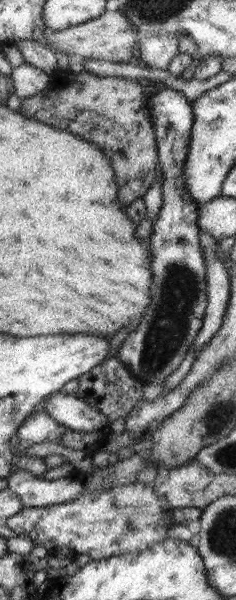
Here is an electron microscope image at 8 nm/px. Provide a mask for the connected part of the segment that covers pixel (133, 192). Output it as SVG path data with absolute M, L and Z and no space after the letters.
M57 69L52 74L53 81L38 94L25 98L18 112L29 119L35 119L53 127L61 127L77 137L94 143L108 157L116 177L118 200L123 208L128 208L136 199L143 198L150 185L156 181L155 163L158 159L155 132L148 110L148 95L139 80L121 76L98 76L83 70Z

